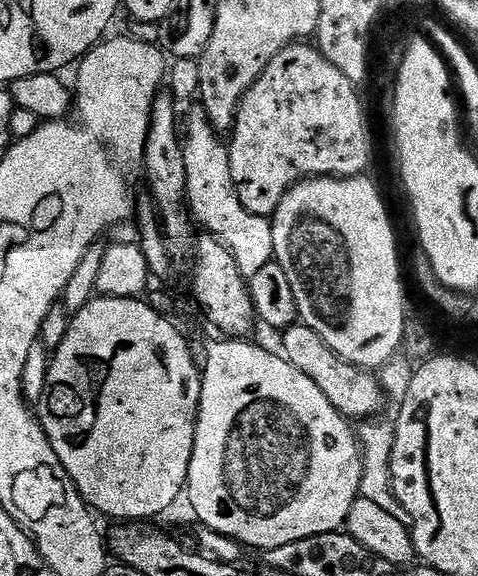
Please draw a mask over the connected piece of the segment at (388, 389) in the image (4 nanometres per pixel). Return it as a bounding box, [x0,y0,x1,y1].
[356,356,414,528]

